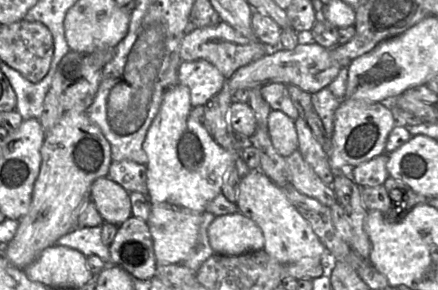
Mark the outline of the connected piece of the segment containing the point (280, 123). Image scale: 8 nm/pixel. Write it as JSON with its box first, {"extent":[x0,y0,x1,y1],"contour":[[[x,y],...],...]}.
{"extent":[268,110,299,157],"contour":[[[271,110],[268,130],[275,149],[284,157],[298,150],[299,142],[295,121],[280,110]]]}

